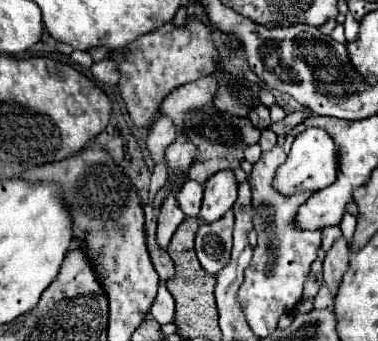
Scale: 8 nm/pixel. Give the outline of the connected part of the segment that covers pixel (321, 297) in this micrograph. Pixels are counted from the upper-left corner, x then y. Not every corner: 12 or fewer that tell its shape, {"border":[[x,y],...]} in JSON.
{"border":[[320,279],[320,291],[314,297],[314,309],[330,309],[334,297]]}

